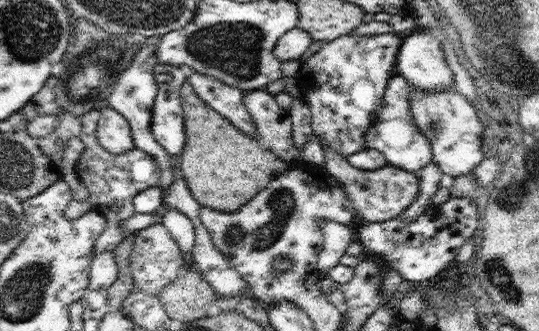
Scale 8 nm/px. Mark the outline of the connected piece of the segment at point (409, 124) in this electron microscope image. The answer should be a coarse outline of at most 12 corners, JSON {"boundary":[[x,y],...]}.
{"boundary":[[396,72],[364,146],[419,176],[432,161],[412,86]]}

